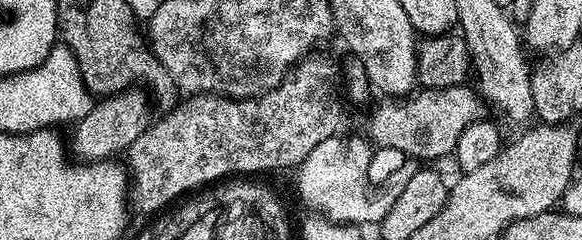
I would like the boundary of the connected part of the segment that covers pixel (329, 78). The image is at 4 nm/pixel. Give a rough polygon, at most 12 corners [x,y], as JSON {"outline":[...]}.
{"outline":[[308,55],[246,100],[196,93],[125,154],[129,205],[297,167],[339,129]]}

